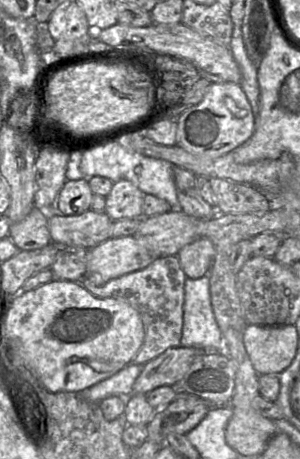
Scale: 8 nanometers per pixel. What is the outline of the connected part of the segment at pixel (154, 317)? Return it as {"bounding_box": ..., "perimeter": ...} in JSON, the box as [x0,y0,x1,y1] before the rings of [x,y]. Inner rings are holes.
{"bounding_box":[79,255,186,365],"perimeter":[[[177,255],[156,258],[147,267],[97,286],[84,276],[79,282],[98,298],[117,298],[129,303],[140,315],[144,327],[144,341],[132,363],[144,365],[169,348],[180,346],[183,328],[183,304],[186,275]]]}

